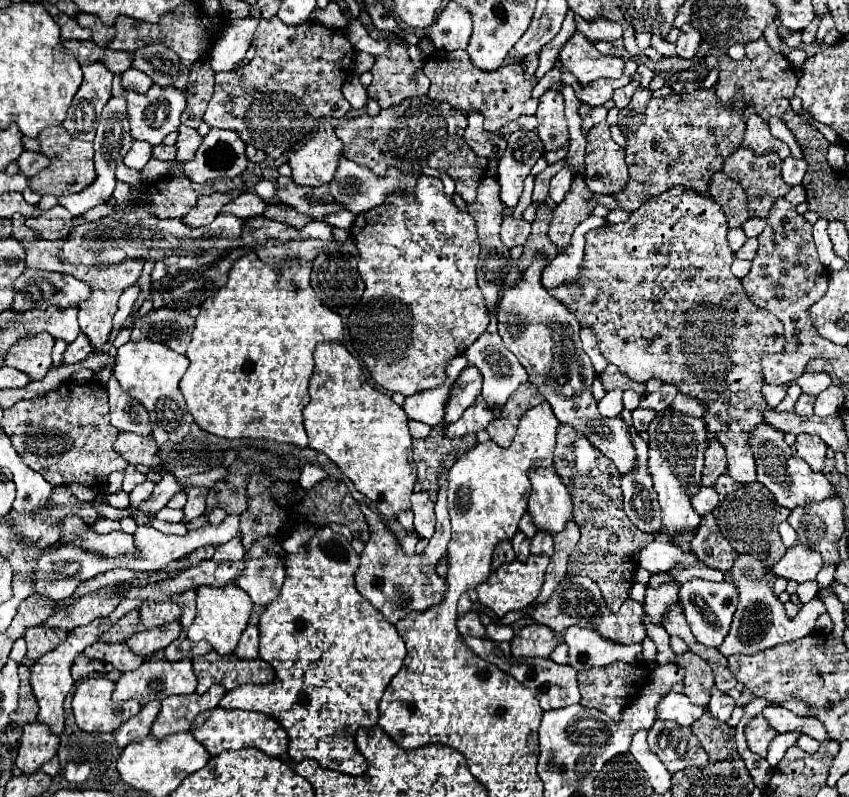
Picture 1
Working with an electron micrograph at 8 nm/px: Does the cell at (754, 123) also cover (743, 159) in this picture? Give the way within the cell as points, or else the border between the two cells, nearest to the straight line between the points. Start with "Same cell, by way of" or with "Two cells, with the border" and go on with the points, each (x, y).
Two cells, with the border (742, 146), (748, 147), (757, 155), (764, 155), (774, 151), (782, 160)

